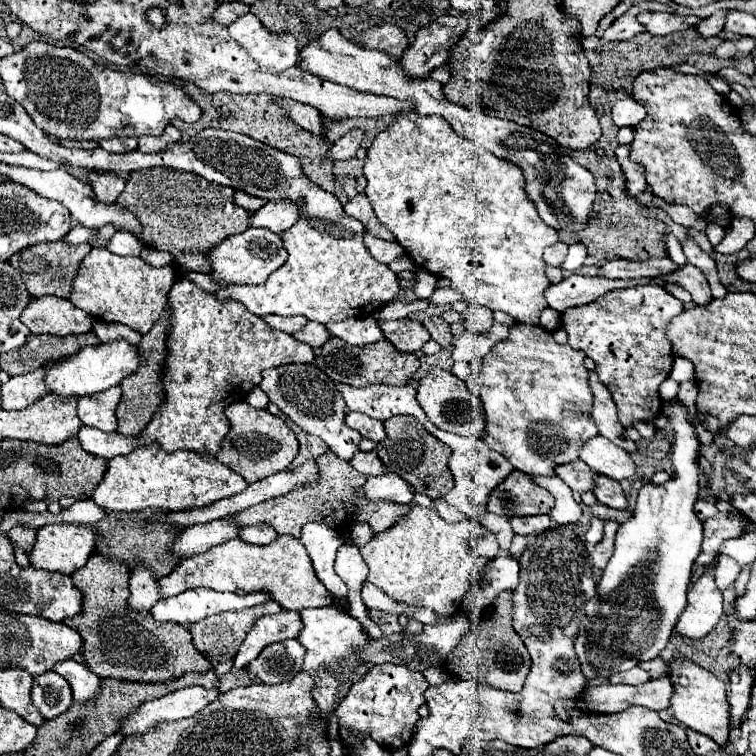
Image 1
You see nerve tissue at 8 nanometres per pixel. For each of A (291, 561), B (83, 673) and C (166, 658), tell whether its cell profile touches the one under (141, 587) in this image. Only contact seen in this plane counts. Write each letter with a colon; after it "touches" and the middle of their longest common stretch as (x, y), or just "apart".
A: touches (157, 589)
B: apart
C: touches (128, 596)

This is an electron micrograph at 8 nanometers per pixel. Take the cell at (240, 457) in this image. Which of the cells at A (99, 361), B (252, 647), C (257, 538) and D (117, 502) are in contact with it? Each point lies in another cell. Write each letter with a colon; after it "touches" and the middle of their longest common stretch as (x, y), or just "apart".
A: apart
B: apart
C: apart
D: touches (232, 470)

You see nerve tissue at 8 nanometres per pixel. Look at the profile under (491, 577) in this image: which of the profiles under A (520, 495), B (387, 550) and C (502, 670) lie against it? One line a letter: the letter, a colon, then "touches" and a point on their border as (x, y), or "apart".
A: apart
B: touches (478, 575)
C: touches (496, 596)

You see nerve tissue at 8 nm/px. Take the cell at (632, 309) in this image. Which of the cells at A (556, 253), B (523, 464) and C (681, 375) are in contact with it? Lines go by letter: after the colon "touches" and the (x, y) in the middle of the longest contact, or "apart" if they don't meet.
A: apart
B: touches (577, 349)
C: touches (671, 368)

